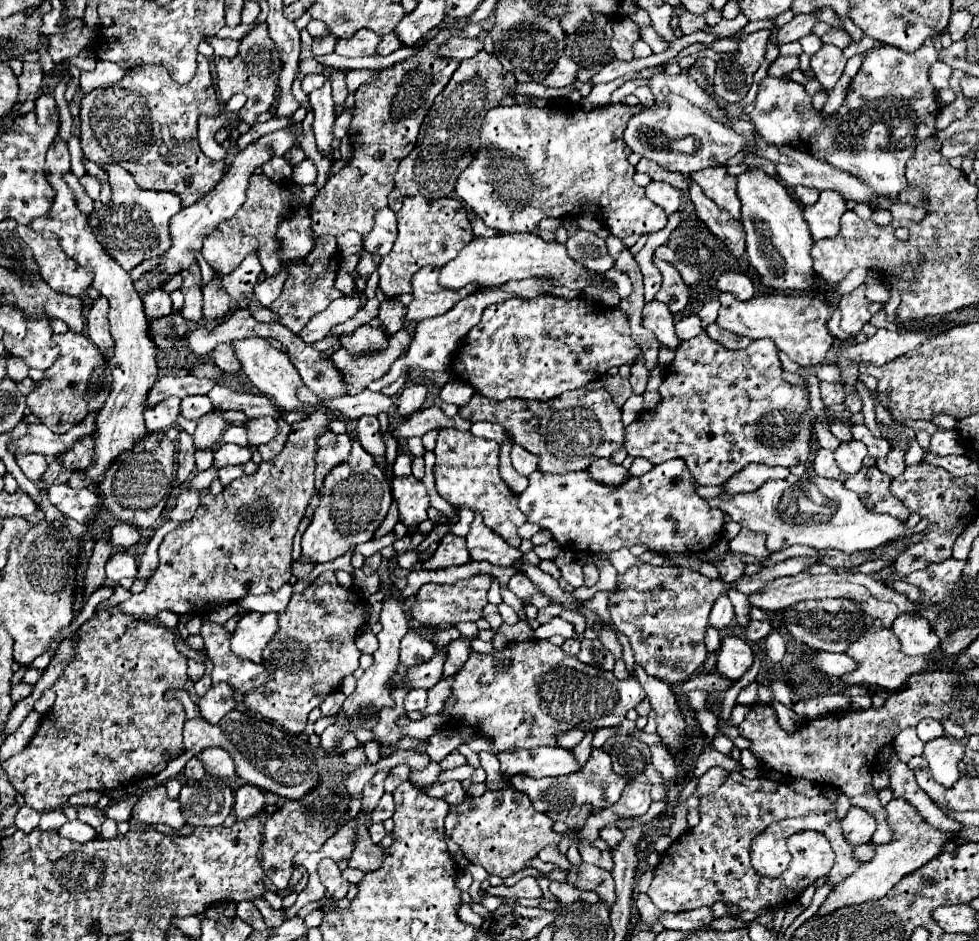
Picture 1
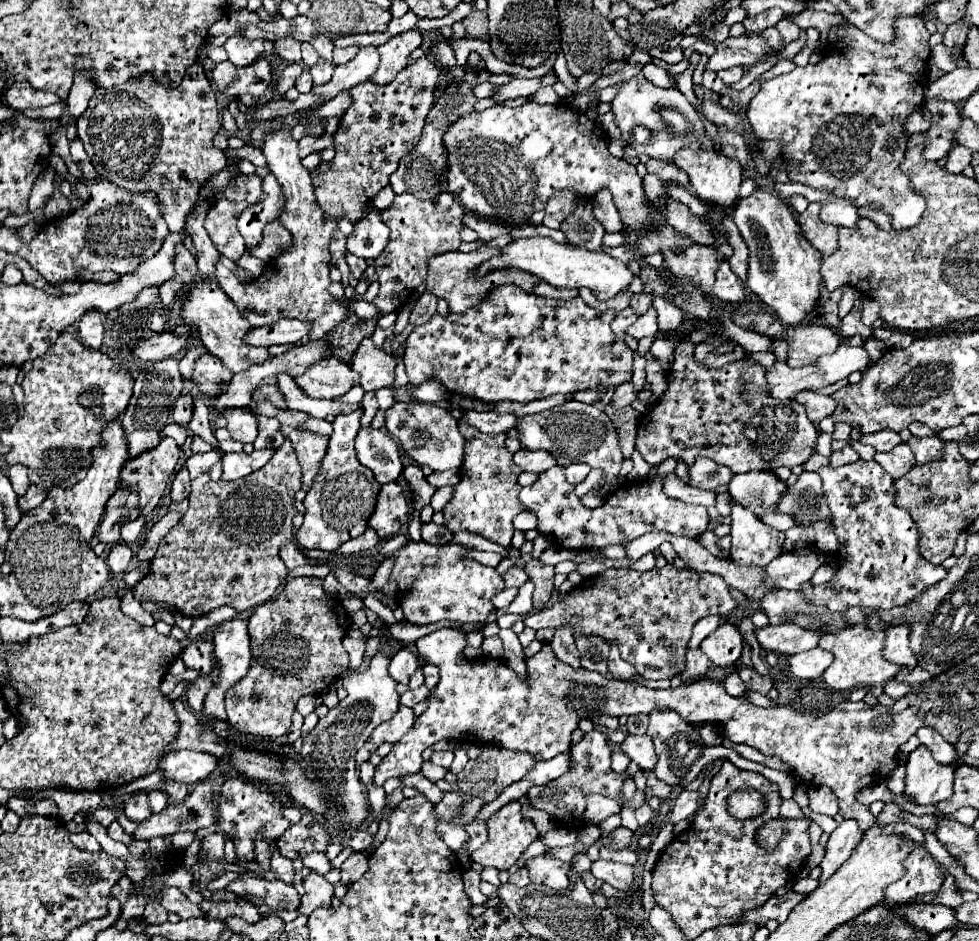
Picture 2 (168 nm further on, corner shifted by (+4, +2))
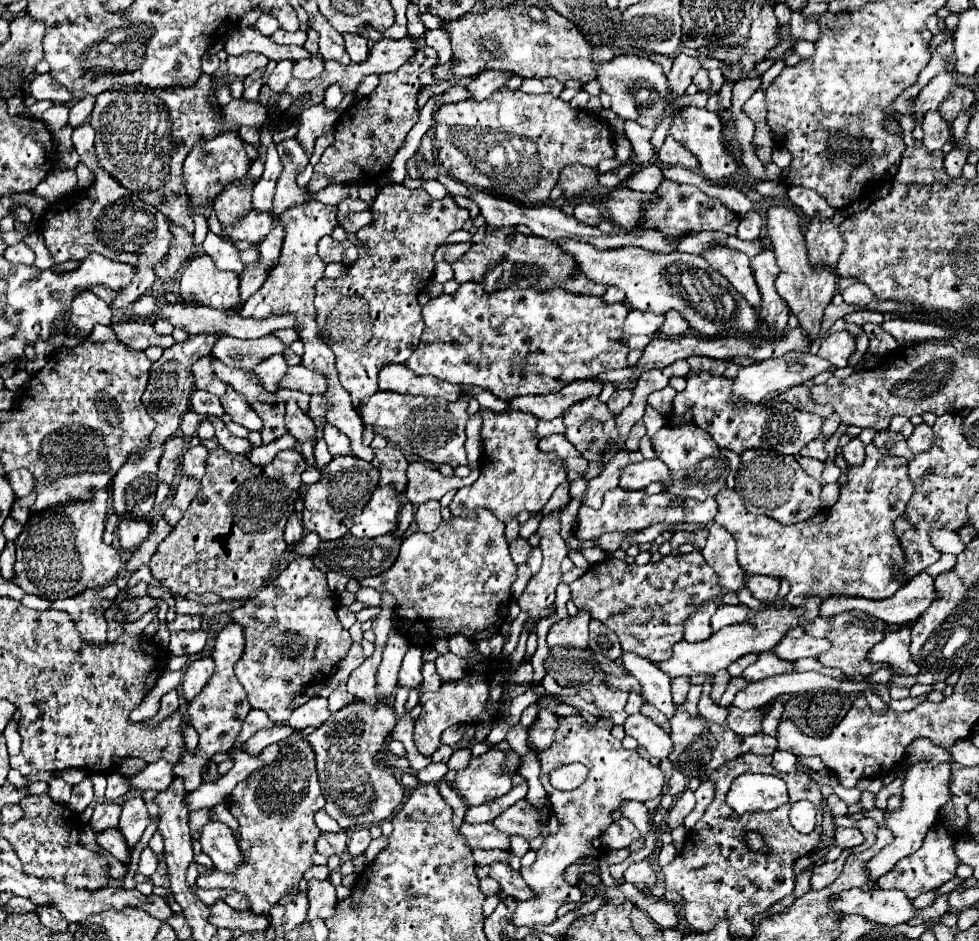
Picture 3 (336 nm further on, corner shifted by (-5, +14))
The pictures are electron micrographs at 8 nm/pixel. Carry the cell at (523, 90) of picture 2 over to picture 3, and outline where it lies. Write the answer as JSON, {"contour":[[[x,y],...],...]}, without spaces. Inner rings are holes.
{"contour":[[[486,70],[486,72],[478,74],[466,86],[466,90],[470,92],[470,100],[474,100],[474,102],[486,100],[496,88],[502,88],[510,76],[512,76],[510,72],[494,72],[494,70]]]}

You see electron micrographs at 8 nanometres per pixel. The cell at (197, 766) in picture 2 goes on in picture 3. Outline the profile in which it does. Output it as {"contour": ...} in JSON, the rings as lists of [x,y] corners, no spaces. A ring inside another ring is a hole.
{"contour":[[[156,760],[152,764],[146,764],[146,768],[142,768],[140,772],[136,772],[134,776],[128,776],[128,786],[130,790],[166,790],[172,780],[174,764],[166,762],[166,760]]]}

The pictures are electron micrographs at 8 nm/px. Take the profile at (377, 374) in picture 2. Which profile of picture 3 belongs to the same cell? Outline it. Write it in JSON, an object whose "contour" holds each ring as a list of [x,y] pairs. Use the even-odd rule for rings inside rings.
{"contour":[[[386,364],[378,376],[380,390],[390,390],[398,394],[412,394],[412,396],[438,396],[448,402],[456,402],[464,396],[462,384],[442,382],[434,376],[418,376],[404,364]]]}

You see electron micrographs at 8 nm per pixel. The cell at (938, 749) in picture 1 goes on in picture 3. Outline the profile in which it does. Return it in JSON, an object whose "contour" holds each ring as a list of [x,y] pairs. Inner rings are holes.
{"contour":[[[926,762],[910,766],[906,772],[904,784],[902,784],[902,802],[894,812],[888,812],[884,818],[886,828],[892,832],[894,840],[884,846],[874,858],[866,862],[866,870],[870,872],[870,880],[878,880],[886,872],[890,872],[898,860],[914,854],[926,836],[926,832],[932,828],[940,808],[950,800],[950,764],[940,764],[940,766],[928,766]]]}

